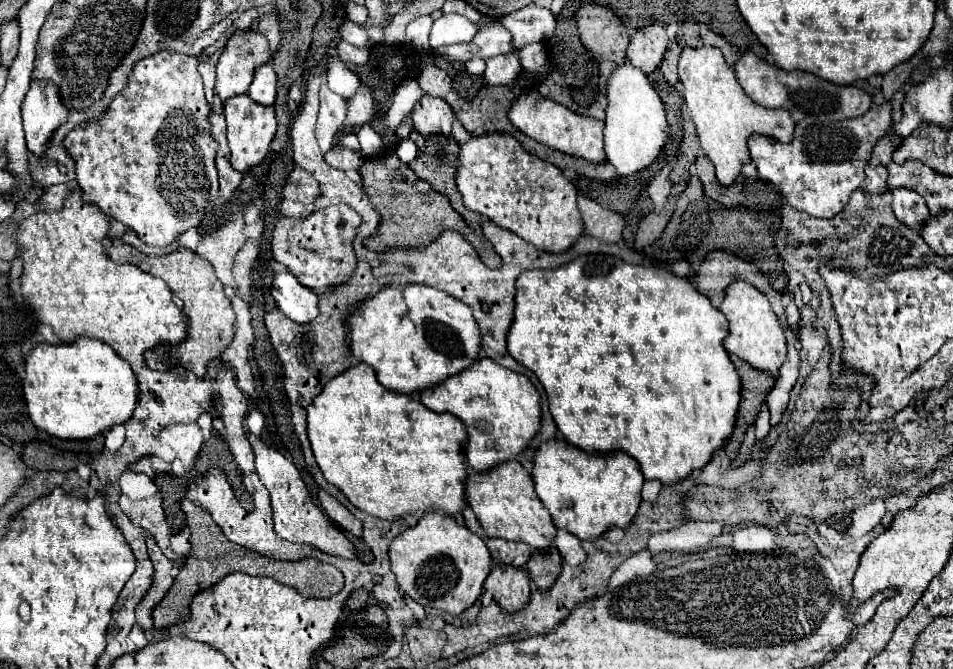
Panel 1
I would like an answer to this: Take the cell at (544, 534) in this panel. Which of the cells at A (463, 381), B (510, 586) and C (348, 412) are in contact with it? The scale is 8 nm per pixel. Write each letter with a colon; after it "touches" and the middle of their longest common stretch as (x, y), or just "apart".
A: touches (497, 466)
B: apart
C: touches (465, 490)

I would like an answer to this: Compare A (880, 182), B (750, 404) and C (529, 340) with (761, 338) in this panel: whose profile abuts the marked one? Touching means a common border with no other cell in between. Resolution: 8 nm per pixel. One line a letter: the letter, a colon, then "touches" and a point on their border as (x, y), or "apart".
A: apart
B: touches (753, 367)
C: touches (728, 331)

